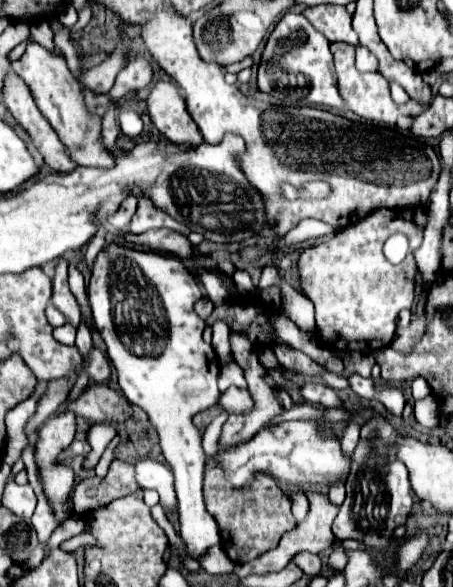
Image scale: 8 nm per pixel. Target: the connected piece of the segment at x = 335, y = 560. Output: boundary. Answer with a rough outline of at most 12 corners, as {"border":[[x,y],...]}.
{"border":[[332,547],[330,567],[342,571],[348,563],[344,549]]}

